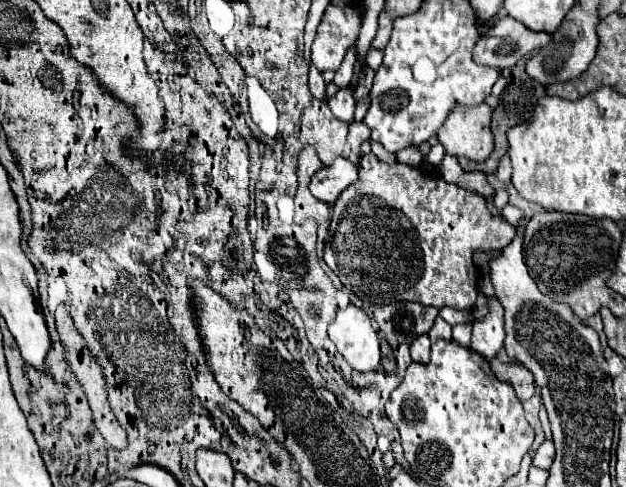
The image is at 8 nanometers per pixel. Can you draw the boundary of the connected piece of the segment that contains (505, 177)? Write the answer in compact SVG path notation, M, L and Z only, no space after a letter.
M504 156L504 158L500 160L498 168L496 168L496 178L508 186L508 184L510 184L510 176L512 176L512 164L510 164L508 156Z

